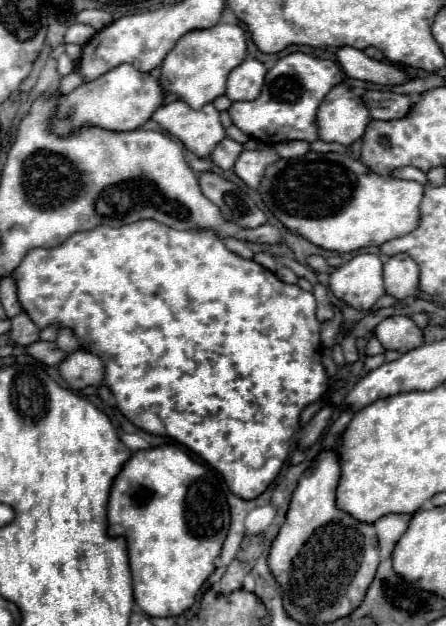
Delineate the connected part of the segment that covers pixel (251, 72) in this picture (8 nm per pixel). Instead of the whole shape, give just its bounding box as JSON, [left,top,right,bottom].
[226,59,266,101]

